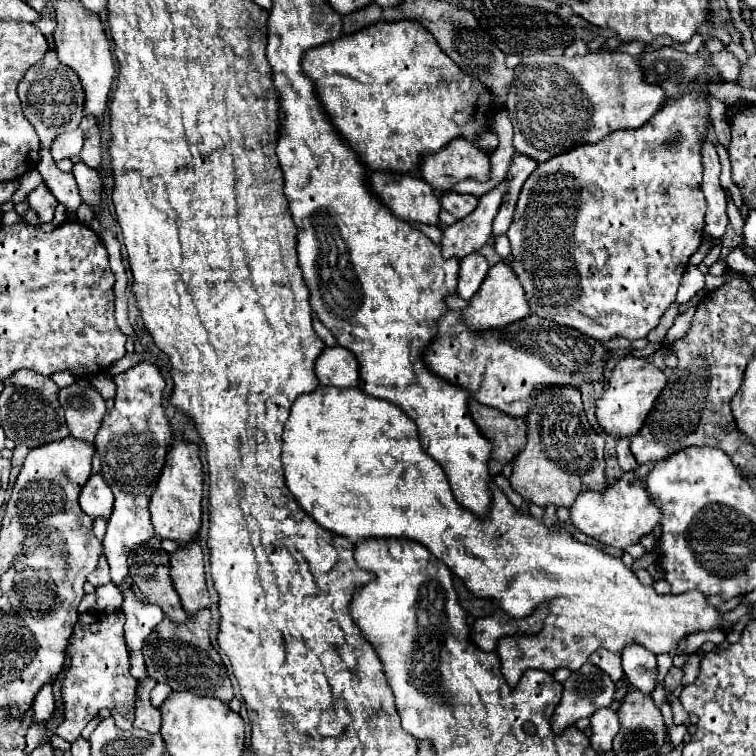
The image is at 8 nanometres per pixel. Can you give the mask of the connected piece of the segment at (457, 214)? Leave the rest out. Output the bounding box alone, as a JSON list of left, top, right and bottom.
[441,191,477,221]

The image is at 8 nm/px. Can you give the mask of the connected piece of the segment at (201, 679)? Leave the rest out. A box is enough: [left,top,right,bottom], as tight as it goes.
[143,609,233,703]

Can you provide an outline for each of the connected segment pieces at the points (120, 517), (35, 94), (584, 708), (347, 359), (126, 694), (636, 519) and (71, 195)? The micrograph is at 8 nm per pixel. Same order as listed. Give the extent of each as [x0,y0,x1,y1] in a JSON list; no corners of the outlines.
[[95,363,173,585],[17,49,85,147],[551,663,615,735],[315,345,359,387],[57,613,135,741],[569,471,661,549],[37,149,81,211]]

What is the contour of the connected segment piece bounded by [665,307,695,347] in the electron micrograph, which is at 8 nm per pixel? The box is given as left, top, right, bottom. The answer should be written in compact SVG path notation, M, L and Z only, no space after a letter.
M689 307L685 313L681 313L681 315L675 319L673 327L669 329L669 333L667 333L667 337L665 337L665 347L671 345L675 339L679 339L679 337L683 337L683 335L687 333L687 329L689 329L689 325L691 325L693 313L695 313L695 307Z

